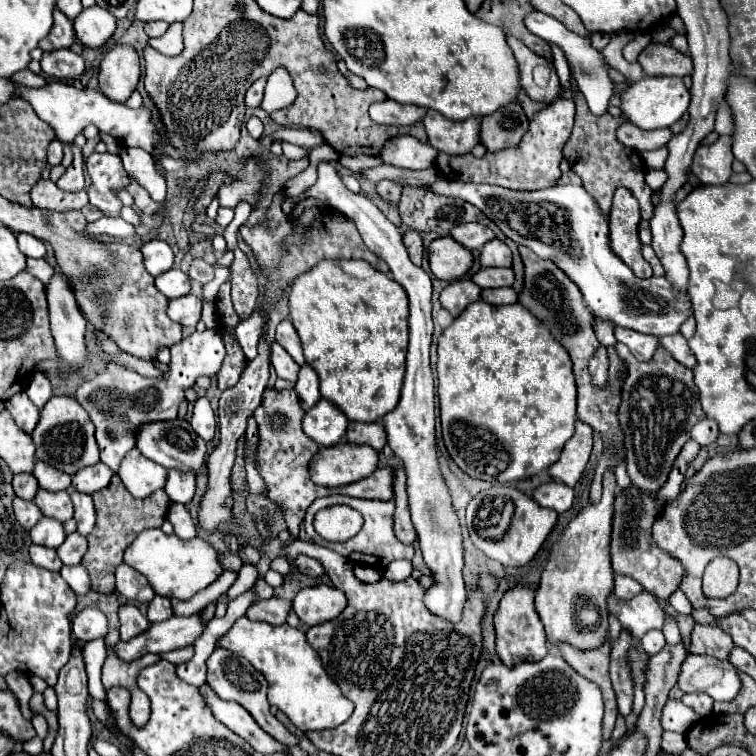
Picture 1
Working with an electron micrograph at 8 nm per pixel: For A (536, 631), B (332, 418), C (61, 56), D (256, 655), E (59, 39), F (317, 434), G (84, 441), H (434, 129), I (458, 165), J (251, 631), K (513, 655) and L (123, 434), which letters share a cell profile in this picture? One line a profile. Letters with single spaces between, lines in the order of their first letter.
A K
B F
C
D J
E
G
H
I
L

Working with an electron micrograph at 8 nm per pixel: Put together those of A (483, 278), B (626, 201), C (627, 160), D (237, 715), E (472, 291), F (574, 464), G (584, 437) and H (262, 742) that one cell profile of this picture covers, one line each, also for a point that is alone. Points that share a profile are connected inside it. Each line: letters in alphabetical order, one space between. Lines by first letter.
A
B
C
D H
E
F G

